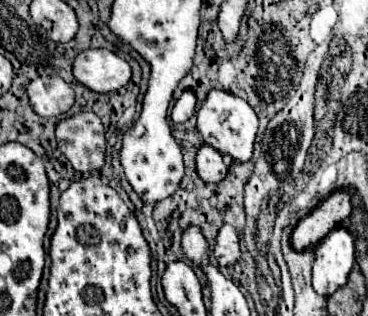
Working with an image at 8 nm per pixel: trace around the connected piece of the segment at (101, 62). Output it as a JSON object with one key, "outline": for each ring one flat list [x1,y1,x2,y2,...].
{"outline":[[87,49,75,57,73,75,97,93,121,89,131,79,131,65,109,49]]}

